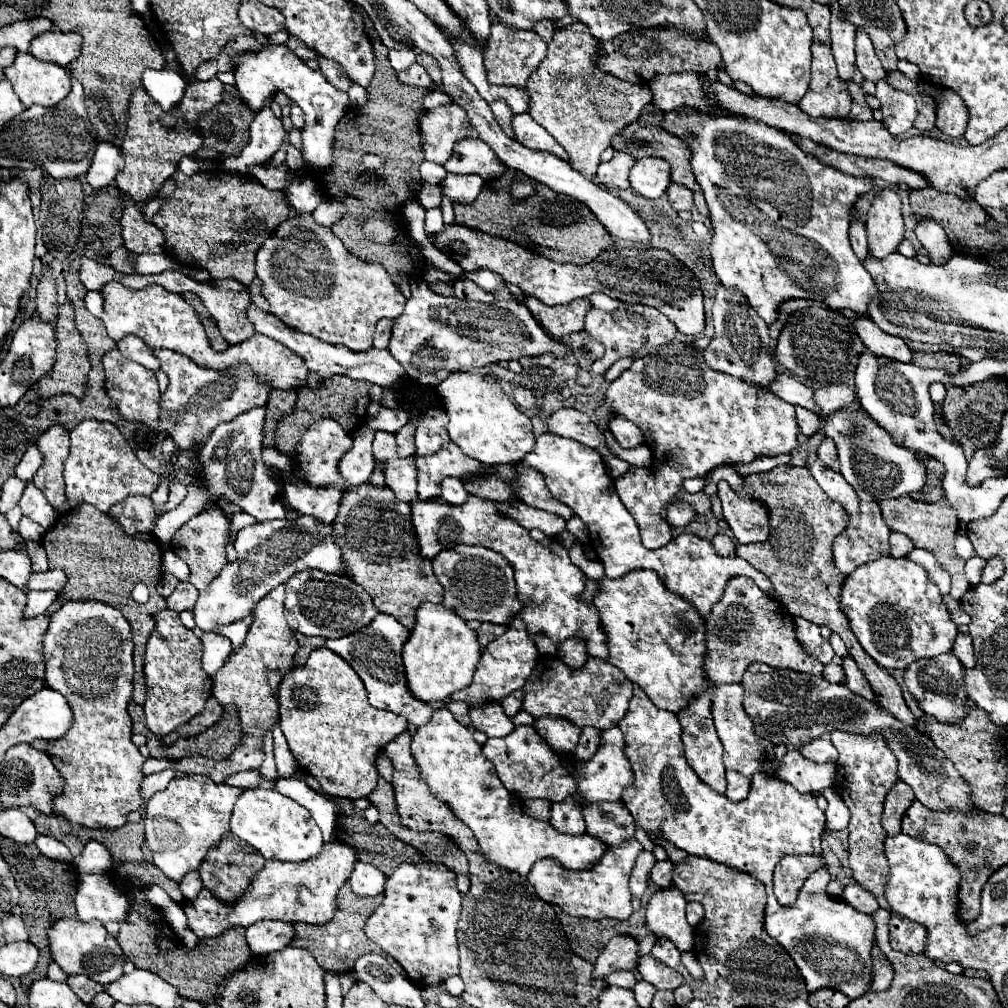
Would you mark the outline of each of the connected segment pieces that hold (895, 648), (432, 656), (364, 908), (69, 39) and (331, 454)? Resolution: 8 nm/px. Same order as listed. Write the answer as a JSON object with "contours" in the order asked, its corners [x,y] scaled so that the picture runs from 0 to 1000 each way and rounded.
{"contours":[[[[879,552],[851,562],[835,581],[833,605],[839,609],[843,625],[857,647],[881,665],[899,665],[913,653],[942,647],[950,631],[950,623],[942,615],[931,581],[915,562],[901,554]]],[[[419,599],[413,621],[399,645],[403,681],[407,688],[423,698],[444,694],[450,687],[468,679],[476,647],[478,643],[472,635],[472,627],[464,623],[464,619],[454,609],[440,603],[440,599]]],[[[343,875],[337,883],[335,883],[335,897],[333,897],[333,905],[331,911],[323,917],[304,917],[304,915],[296,915],[292,917],[294,929],[290,938],[294,940],[302,940],[306,942],[313,954],[317,956],[317,960],[327,962],[327,964],[347,964],[351,960],[351,954],[355,948],[365,946],[365,944],[375,944],[379,948],[383,948],[369,933],[365,933],[365,929],[359,925],[367,905],[371,905],[371,901],[375,901],[375,897],[379,895],[379,887],[373,891],[357,891],[347,883],[347,877]]],[[[44,32],[32,40],[30,54],[44,62],[67,65],[79,56],[81,36],[75,32]]],[[[321,415],[313,421],[310,421],[300,437],[298,437],[298,442],[296,442],[296,450],[292,454],[292,460],[296,464],[300,464],[304,468],[304,478],[312,484],[315,482],[323,482],[323,480],[329,480],[329,478],[341,478],[339,472],[335,470],[335,458],[339,454],[341,448],[345,448],[349,442],[349,435],[339,427],[339,423],[333,419],[333,417],[327,417],[327,415]]]]}

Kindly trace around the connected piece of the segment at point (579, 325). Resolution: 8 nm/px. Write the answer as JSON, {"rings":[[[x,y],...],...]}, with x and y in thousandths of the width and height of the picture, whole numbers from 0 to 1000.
{"rings":[[[518,292],[518,296],[512,298],[528,310],[528,313],[548,335],[558,335],[562,331],[575,329],[579,325],[579,313],[587,306],[583,296],[573,296],[560,304],[542,304],[524,292]]]}

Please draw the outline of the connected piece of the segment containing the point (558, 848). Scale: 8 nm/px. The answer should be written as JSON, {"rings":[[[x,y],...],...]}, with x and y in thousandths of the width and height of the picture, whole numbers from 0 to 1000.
{"rings":[[[442,702],[433,704],[425,718],[413,720],[417,722],[409,734],[409,748],[417,760],[417,766],[423,770],[423,778],[435,792],[446,798],[450,808],[460,817],[466,819],[482,853],[522,869],[528,857],[538,851],[550,851],[560,861],[577,863],[597,849],[601,837],[595,833],[589,833],[583,827],[563,829],[554,825],[544,815],[518,810],[518,794],[512,796],[500,782],[488,756],[480,750],[478,740],[468,732],[468,726],[454,718]]]}

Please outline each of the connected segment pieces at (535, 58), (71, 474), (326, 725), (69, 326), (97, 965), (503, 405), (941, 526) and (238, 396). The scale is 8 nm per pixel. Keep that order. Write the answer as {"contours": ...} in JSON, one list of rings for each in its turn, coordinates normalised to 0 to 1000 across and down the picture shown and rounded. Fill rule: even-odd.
{"contours":[[[[494,18],[488,20],[486,38],[480,48],[480,67],[486,83],[522,87],[526,73],[534,67],[540,56],[542,56],[542,42],[530,30],[512,30],[508,26],[498,24]]],[[[85,417],[69,429],[69,452],[63,460],[63,476],[67,502],[60,502],[60,510],[65,510],[81,500],[91,500],[101,508],[109,508],[117,496],[123,496],[129,490],[149,492],[155,486],[159,472],[151,470],[141,458],[137,458],[135,450],[131,450],[121,429],[113,421]]],[[[325,643],[312,645],[302,661],[290,663],[280,673],[276,694],[278,722],[290,750],[317,776],[321,788],[345,794],[363,792],[373,782],[375,744],[405,718],[399,710],[369,702],[355,669]],[[280,688],[290,688],[290,694],[284,696]]],[[[69,300],[58,304],[56,325],[58,325],[58,357],[56,357],[52,369],[48,373],[44,373],[42,377],[38,377],[38,381],[36,381],[38,383],[38,395],[48,397],[48,395],[58,393],[58,391],[71,391],[75,395],[81,395],[83,385],[85,385],[85,375],[89,369],[89,357],[87,357],[87,343],[81,337],[79,329],[75,327],[73,304]]],[[[62,911],[52,917],[48,923],[48,933],[50,933],[50,944],[54,954],[67,966],[85,966],[89,972],[97,976],[109,976],[121,968],[121,958],[125,954],[123,944],[119,937],[105,925],[97,913],[91,915],[79,915],[73,911]]],[[[450,369],[433,389],[445,414],[444,431],[463,452],[484,461],[512,459],[530,444],[528,417],[518,411],[506,393],[480,369]]],[[[895,492],[895,494],[889,494],[889,496],[877,496],[877,498],[873,498],[873,504],[875,504],[879,520],[887,528],[899,530],[907,538],[907,542],[923,546],[931,554],[931,558],[935,558],[935,562],[944,571],[942,591],[946,591],[948,595],[952,595],[958,589],[958,585],[962,583],[962,579],[960,579],[960,575],[956,571],[956,560],[958,560],[958,556],[954,556],[948,550],[948,546],[946,546],[946,534],[948,534],[948,526],[950,526],[950,510],[948,510],[946,502],[938,494],[921,500],[921,498],[911,498],[911,496],[903,494],[903,492]]],[[[153,347],[153,353],[159,357],[159,365],[169,375],[169,383],[159,395],[159,429],[171,433],[177,444],[188,444],[196,433],[200,433],[200,438],[204,438],[216,421],[232,417],[232,413],[266,399],[270,383],[260,381],[246,361],[234,361],[224,367],[208,367],[198,365],[187,353],[171,347]]]]}

